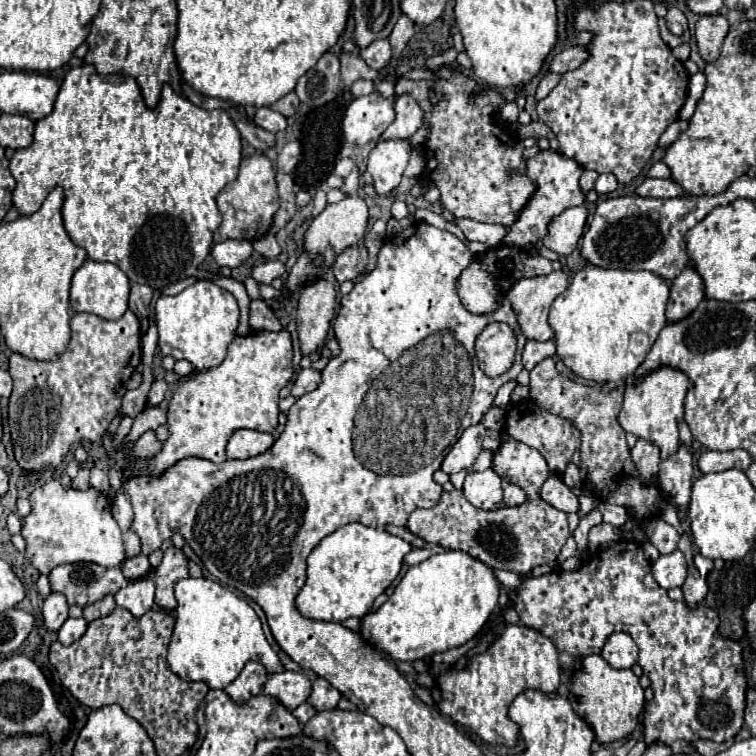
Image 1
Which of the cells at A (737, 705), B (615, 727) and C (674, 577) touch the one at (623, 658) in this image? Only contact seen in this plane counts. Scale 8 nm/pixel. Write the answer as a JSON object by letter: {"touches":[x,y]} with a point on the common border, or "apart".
{"A":{"touches":[631,639]},"B":{"touches":[611,665]},"C":"apart"}

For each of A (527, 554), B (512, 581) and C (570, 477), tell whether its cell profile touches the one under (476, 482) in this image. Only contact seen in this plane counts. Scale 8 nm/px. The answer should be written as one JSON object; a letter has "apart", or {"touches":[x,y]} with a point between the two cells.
{"A":{"touches":[479,507]},"B":"apart","C":"apart"}

